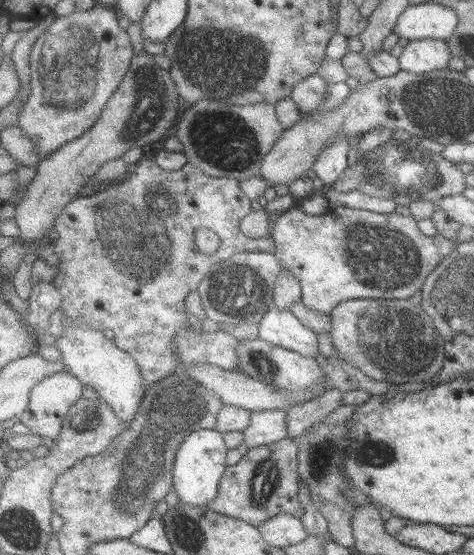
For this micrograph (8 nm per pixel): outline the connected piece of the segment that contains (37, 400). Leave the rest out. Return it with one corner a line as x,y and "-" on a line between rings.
67,370
56,375
51,375
39,382
30,393
31,399
27,409
18,417
31,433
51,438
56,441
60,436
63,422
69,415
70,407
74,406
83,396
84,383

